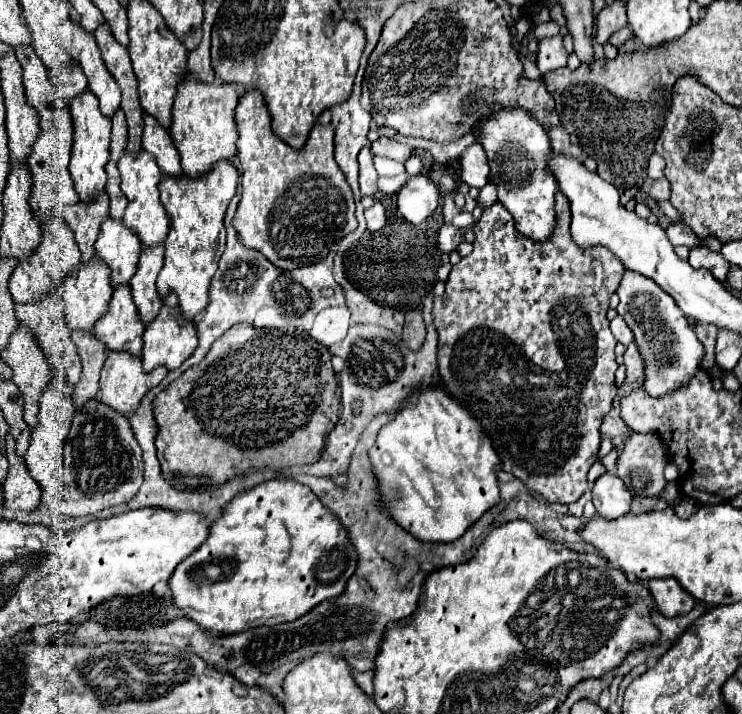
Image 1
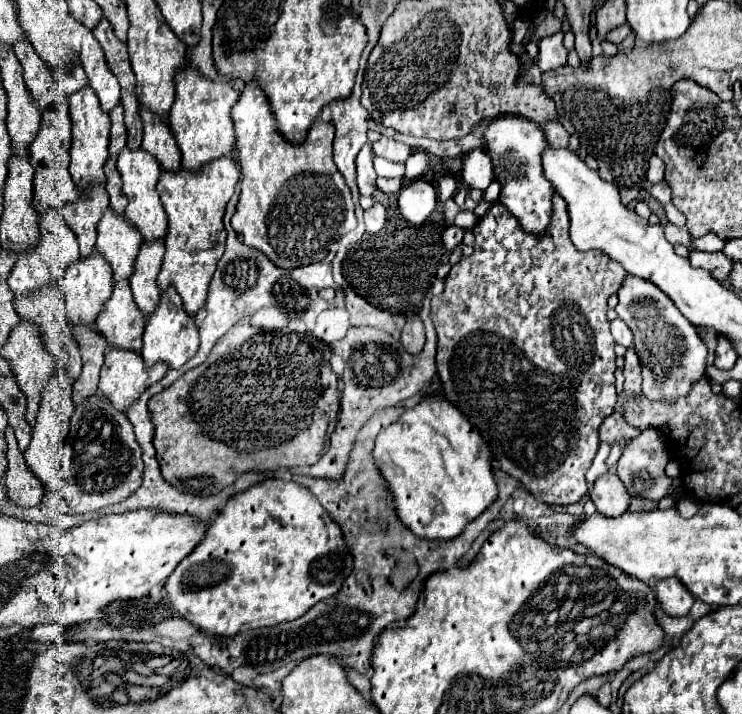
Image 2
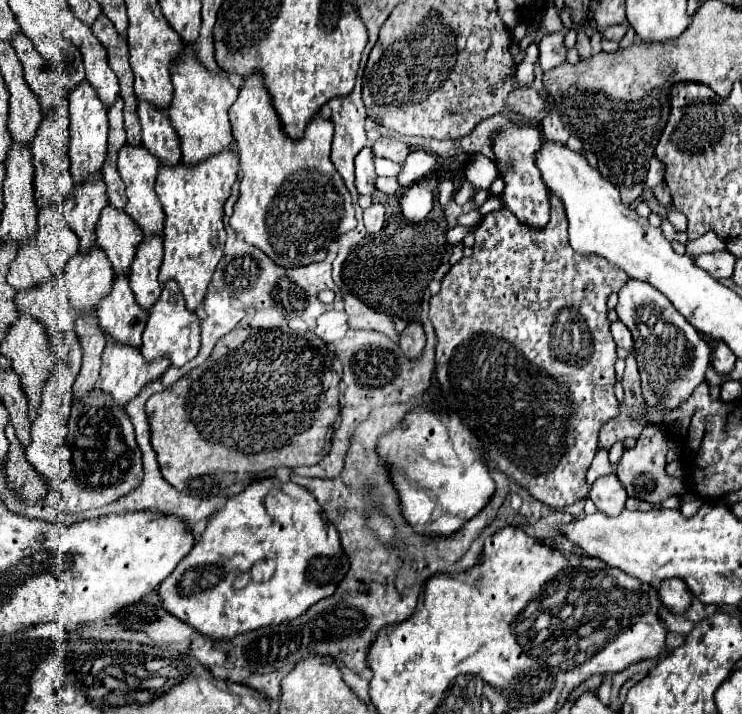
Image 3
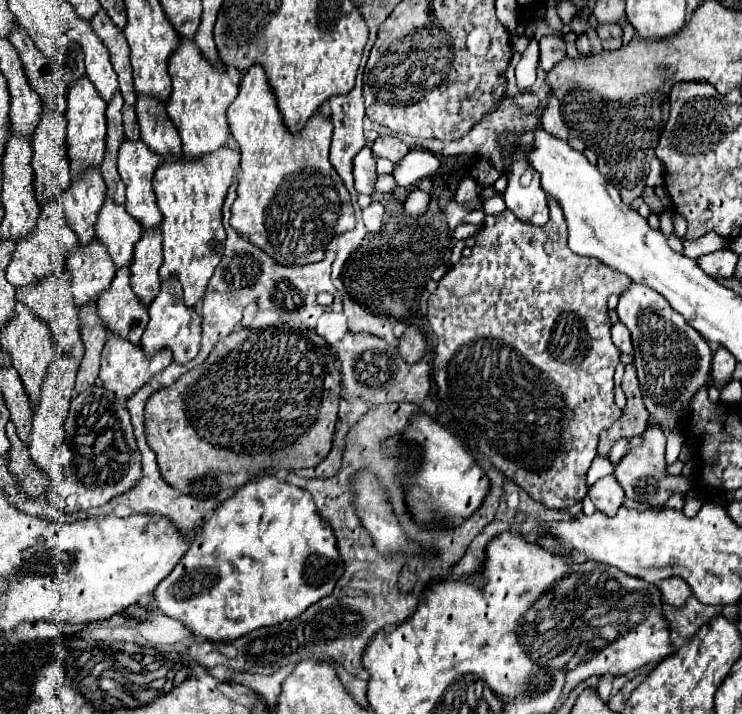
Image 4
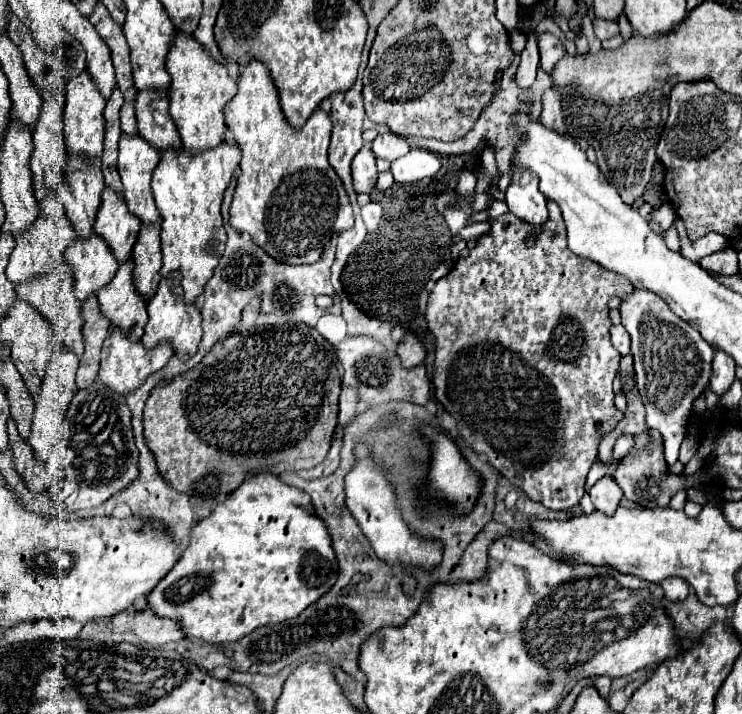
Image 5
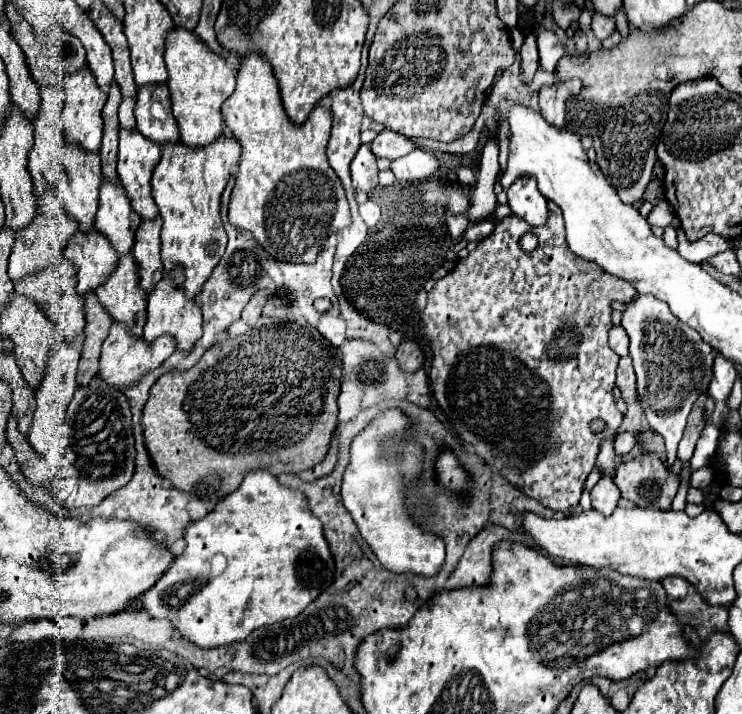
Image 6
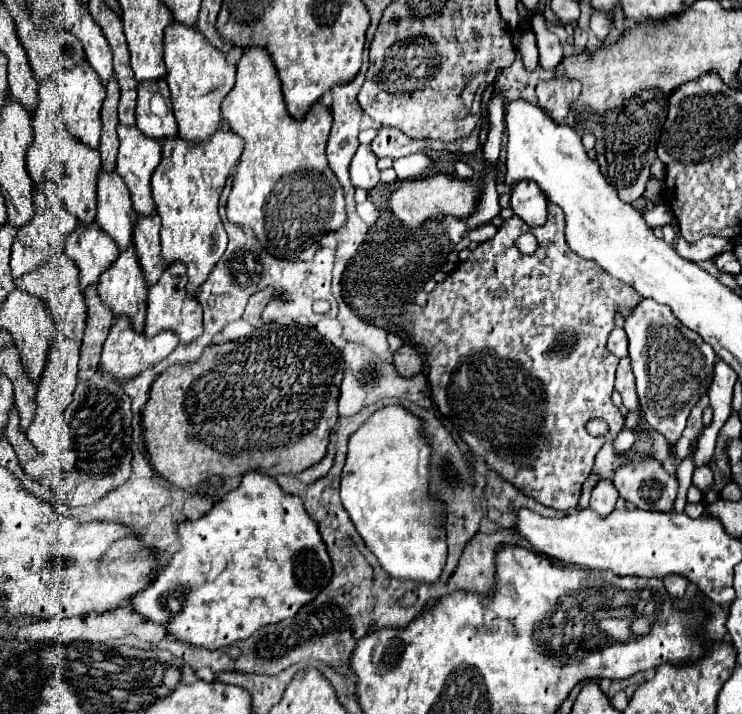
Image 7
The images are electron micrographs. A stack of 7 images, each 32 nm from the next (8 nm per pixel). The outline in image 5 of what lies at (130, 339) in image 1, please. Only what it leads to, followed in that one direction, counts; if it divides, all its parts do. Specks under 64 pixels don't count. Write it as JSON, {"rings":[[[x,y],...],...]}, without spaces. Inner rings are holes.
{"rings":[[[124,260],[114,278],[96,292],[102,314],[112,326],[122,328],[132,340],[140,340],[146,326],[146,300],[134,286],[134,262]]]}

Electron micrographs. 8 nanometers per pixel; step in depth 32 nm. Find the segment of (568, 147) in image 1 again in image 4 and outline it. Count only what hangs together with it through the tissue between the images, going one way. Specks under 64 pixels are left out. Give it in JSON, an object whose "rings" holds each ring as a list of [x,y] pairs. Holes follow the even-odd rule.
{"rings":[[[548,92],[548,96],[546,96],[546,106],[544,106],[544,112],[540,116],[540,124],[544,124],[546,132],[560,136],[560,138],[568,138],[568,128],[562,122],[560,102],[558,102],[554,92]]]}

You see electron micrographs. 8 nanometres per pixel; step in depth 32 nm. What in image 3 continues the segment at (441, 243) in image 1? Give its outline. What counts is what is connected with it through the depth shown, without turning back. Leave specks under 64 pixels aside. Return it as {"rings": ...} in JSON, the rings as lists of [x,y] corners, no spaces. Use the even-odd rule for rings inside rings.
{"rings":[[[456,226],[456,228],[450,228],[448,234],[446,234],[446,240],[448,240],[448,244],[454,246],[454,244],[462,242],[464,236],[466,236],[468,232],[472,232],[472,228],[468,228],[468,226]]]}

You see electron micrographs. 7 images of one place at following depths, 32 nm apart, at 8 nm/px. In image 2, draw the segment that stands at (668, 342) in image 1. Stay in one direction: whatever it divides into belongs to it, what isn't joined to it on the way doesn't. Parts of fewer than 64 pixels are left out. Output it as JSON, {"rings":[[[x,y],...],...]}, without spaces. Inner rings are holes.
{"rings":[[[626,276],[618,290],[618,316],[634,334],[634,348],[642,366],[642,394],[648,400],[674,402],[686,396],[706,374],[708,348],[698,336],[698,330],[680,314],[674,302],[652,282]]]}

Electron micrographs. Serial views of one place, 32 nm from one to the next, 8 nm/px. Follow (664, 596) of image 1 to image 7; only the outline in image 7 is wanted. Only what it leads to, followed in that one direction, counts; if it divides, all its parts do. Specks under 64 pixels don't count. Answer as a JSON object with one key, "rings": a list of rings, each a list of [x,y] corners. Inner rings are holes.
{"rings":[[[666,576],[666,578],[662,578],[662,582],[672,598],[682,598],[686,594],[688,580],[684,580],[684,576]]]}

